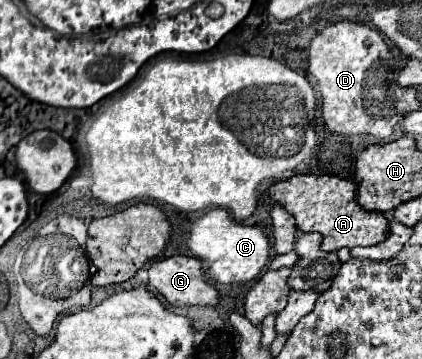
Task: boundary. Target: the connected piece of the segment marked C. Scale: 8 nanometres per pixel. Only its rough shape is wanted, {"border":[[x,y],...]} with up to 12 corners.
{"border":[[223,208],[191,224],[187,248],[209,280],[243,284],[271,258],[257,226]]}

